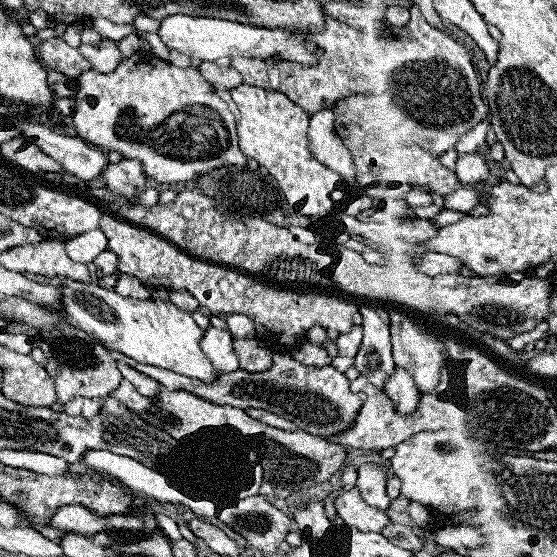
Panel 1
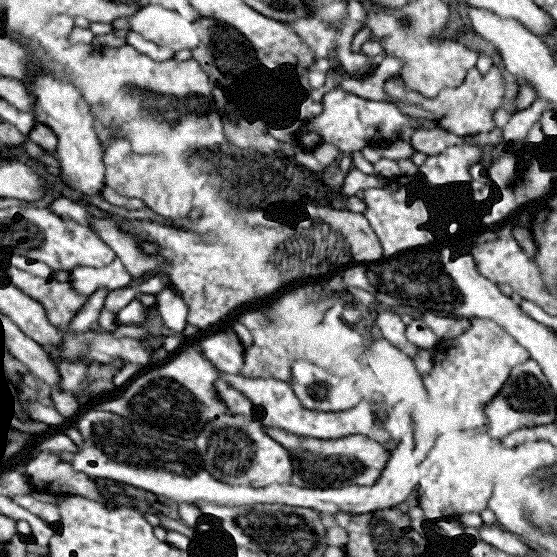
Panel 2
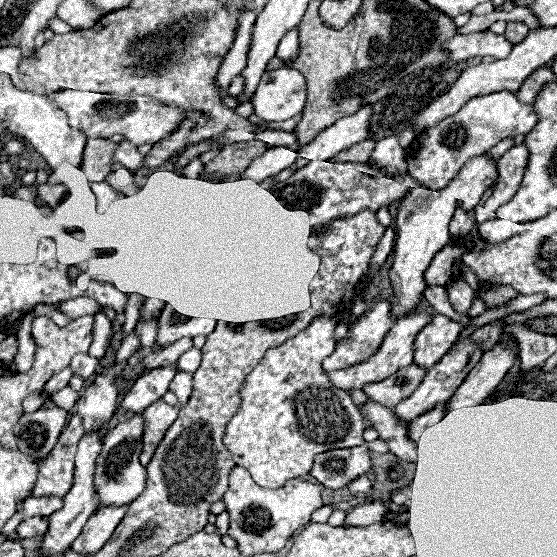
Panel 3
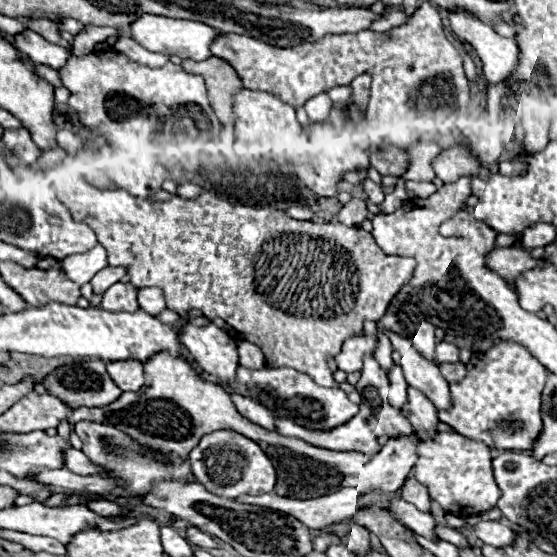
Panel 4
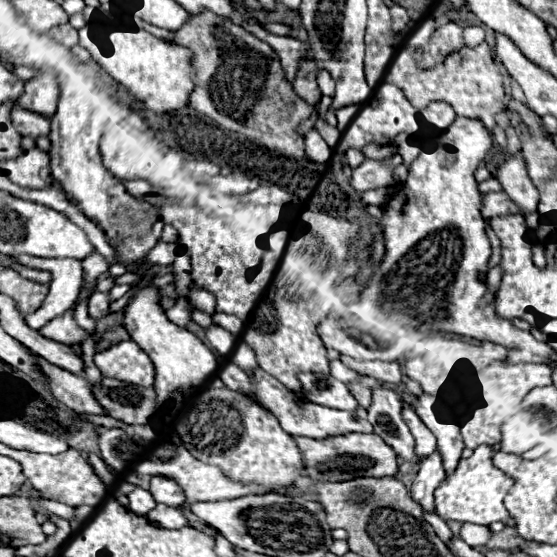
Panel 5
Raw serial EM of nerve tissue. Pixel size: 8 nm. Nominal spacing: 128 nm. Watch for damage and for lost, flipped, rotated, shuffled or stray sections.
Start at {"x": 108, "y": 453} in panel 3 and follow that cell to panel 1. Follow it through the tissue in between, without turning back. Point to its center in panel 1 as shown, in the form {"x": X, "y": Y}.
{"x": 374, "y": 358}

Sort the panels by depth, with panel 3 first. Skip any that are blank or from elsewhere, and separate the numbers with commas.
3, 5, 2, 4, 1

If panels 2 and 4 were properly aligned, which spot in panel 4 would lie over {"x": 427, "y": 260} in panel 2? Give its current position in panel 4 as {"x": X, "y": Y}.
{"x": 459, "y": 278}

